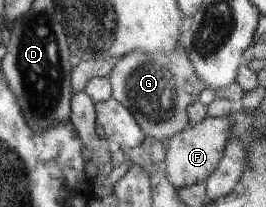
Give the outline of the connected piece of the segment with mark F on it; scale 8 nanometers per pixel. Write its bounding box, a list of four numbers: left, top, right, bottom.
[164,116,231,188]

